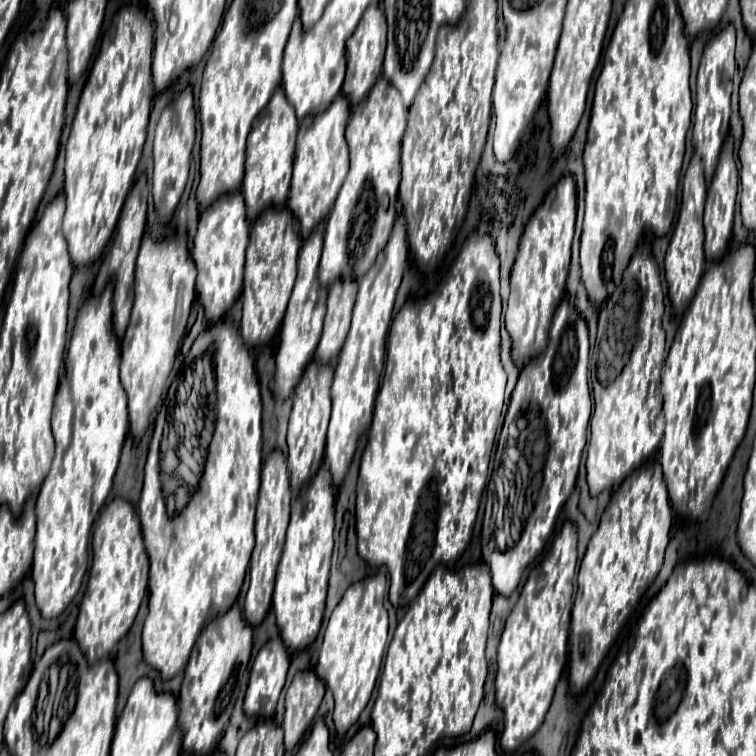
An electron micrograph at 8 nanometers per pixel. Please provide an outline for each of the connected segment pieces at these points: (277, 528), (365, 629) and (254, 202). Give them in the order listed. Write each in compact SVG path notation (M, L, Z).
M275 448L265 458L263 470L261 470L261 490L259 490L257 516L255 516L255 538L257 538L257 542L255 542L255 550L253 550L251 564L249 564L251 584L249 584L249 590L245 596L245 618L247 618L247 622L251 622L251 626L257 626L271 606L275 570L277 570L277 564L281 558L285 530L289 524L289 502L291 502L291 490L289 490L289 472L287 472L285 454Z
M378 573L351 584L351 588L343 594L337 608L333 610L327 630L323 634L323 644L319 650L315 672L319 678L325 678L325 684L331 688L335 698L333 722L339 736L337 742L341 742L341 736L349 730L351 724L357 722L359 714L367 706L381 670L389 630L387 610L383 608L385 600L383 582L388 582L387 577Z
M279 86L271 96L265 110L257 116L249 138L247 138L247 162L245 162L245 178L243 178L243 198L247 204L247 216L253 220L269 206L285 206L289 194L289 180L293 168L293 152L295 152L295 136L297 136L297 116L287 102L283 88Z

